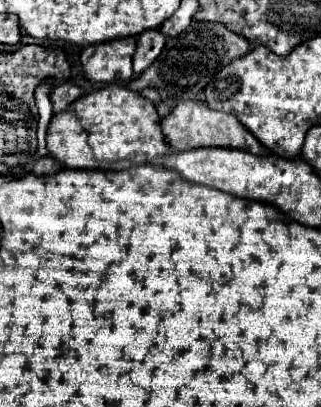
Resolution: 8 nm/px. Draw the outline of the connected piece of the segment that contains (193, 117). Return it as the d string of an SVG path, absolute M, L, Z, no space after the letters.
M180 101L162 121L162 133L174 151L188 151L196 147L236 147L254 155L266 155L266 147L230 113L214 111L202 101Z

